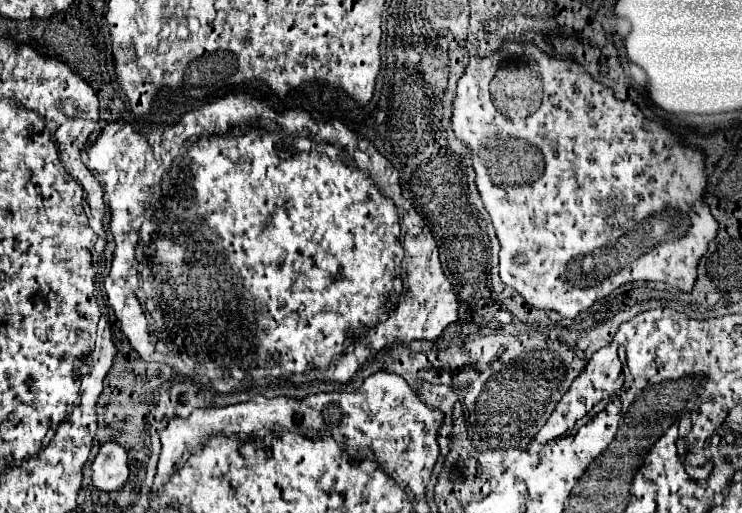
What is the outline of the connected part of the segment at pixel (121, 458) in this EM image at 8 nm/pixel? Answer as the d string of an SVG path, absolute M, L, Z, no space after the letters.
M106 442L100 446L92 470L92 482L98 490L116 492L124 486L130 476L128 452L116 442Z

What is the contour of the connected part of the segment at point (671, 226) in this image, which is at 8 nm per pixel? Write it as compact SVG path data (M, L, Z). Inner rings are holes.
M506 42L498 52L492 52L490 56L470 56L464 74L458 78L452 106L454 108L450 124L454 136L456 140L464 142L472 152L476 188L500 240L500 278L504 284L522 294L528 304L544 310L554 310L564 318L576 318L582 310L590 308L594 300L608 296L614 288L626 282L666 282L678 286L682 292L690 292L694 288L698 262L706 254L708 244L716 238L720 228L718 220L710 214L710 206L704 200L708 174L706 154L702 150L694 146L684 146L680 136L674 136L664 124L648 120L632 100L618 100L612 88L598 84L590 74L582 70L582 66L578 66L578 62L574 62L574 58L554 58L532 42Z

